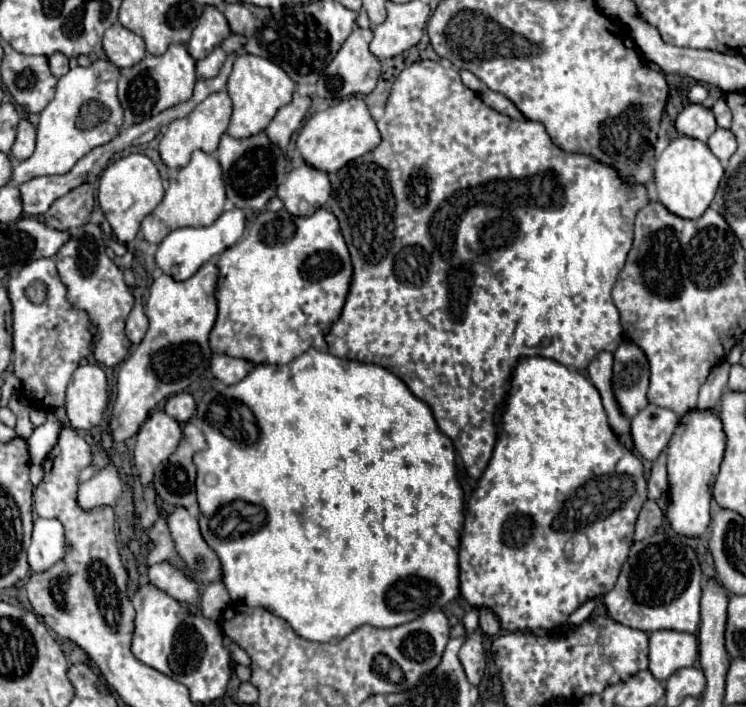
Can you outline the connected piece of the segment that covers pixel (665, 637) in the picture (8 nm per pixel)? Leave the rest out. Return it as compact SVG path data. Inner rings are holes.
M658 630L650 634L650 672L658 680L668 680L680 668L698 660L698 638L688 632Z

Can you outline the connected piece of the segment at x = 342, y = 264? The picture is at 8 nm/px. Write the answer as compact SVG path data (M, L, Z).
M320 208L306 218L290 216L286 210L260 212L246 236L220 254L216 282L218 314L210 332L212 353L244 358L254 364L288 364L310 346L326 352L324 334L340 316L350 278L350 254L332 212Z

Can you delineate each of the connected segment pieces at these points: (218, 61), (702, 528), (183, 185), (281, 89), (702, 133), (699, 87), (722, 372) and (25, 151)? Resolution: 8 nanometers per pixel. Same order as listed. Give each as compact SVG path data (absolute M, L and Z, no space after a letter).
M216 46L216 50L208 58L196 62L196 76L200 74L200 78L214 78L220 72L224 60L226 60L224 50L220 46Z
M690 410L680 418L674 436L668 442L668 478L670 508L668 520L674 532L682 536L702 536L710 524L712 482L720 470L726 450L726 434L720 416L714 410Z
M196 150L188 162L188 166L178 170L178 176L170 180L168 192L164 194L162 202L156 206L148 218L144 218L140 232L146 242L160 244L172 230L182 226L210 226L222 212L224 212L224 182L222 182L222 170L214 156L204 154L202 150Z
M244 54L238 56L234 62L234 70L228 78L228 94L234 104L234 114L230 118L228 134L232 138L248 138L264 132L274 114L292 100L294 82L274 62L268 62L266 58L256 58L252 54Z
M688 104L676 118L676 130L682 136L706 142L716 130L716 118L710 108L702 104Z
M694 84L690 90L688 90L688 98L690 102L704 102L708 98L710 90L704 86L704 84Z
M722 360L720 364L716 364L704 386L700 388L700 398L698 398L698 408L716 408L720 398L722 398L722 392L728 384L728 372L730 372L730 362L728 360Z
M22 118L18 124L16 142L12 146L12 156L16 160L24 160L34 152L34 146L36 146L36 128L26 118Z

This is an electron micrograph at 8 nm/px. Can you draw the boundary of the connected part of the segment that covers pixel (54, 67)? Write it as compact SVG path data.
M52 54L50 58L50 70L56 78L62 78L70 68L68 68L68 58L64 54Z

